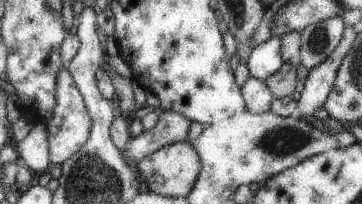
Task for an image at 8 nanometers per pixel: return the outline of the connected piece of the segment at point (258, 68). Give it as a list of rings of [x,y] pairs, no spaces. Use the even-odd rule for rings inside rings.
[[[278,36],[254,46],[245,59],[248,75],[265,82],[283,65],[282,43]]]

